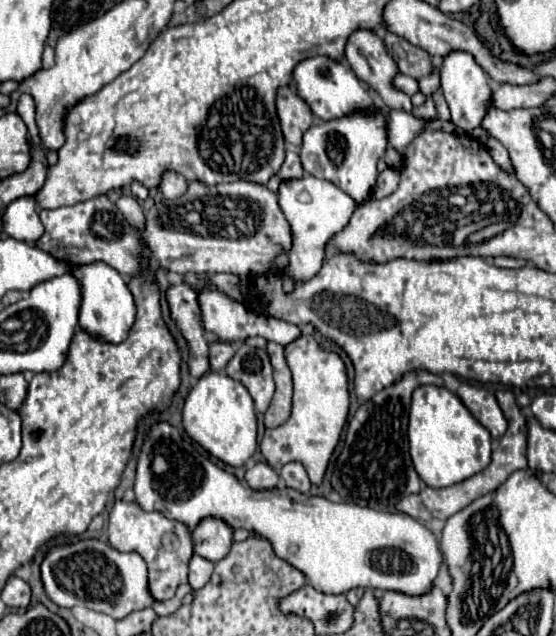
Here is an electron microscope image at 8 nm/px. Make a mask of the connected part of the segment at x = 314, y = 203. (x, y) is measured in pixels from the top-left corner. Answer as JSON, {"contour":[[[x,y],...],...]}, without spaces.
{"contour":[[[305,174],[301,180],[287,180],[279,186],[279,206],[291,226],[293,232],[293,248],[289,254],[289,266],[283,274],[291,274],[295,282],[309,280],[315,276],[321,268],[321,262],[325,258],[327,242],[349,224],[349,216],[353,216],[357,202],[341,192],[333,182],[319,180],[315,176]]]}

